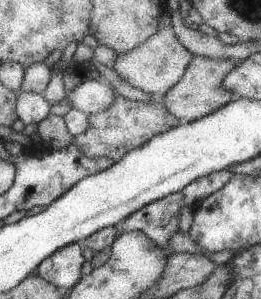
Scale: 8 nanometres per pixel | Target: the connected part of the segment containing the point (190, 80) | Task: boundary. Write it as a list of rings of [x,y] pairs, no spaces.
[[[197,56],[188,66],[182,80],[168,91],[162,98],[162,102],[169,108],[174,116],[181,120],[181,124],[188,124],[194,120],[204,118],[220,108],[230,104],[236,98],[234,92],[224,88],[224,79],[236,68],[234,60],[228,58],[208,58]]]

